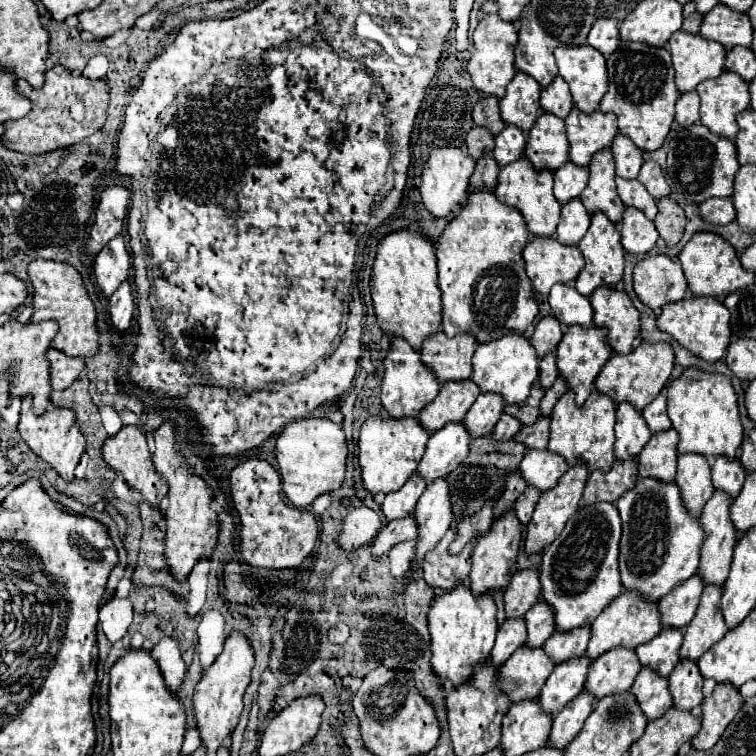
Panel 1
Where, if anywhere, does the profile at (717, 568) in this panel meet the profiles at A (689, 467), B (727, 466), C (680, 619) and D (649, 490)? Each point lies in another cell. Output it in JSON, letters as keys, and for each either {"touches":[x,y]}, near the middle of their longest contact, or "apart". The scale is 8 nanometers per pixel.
{"A":{"touches":[706,502]},"B":{"touches":[724,491]},"C":{"touches":[701,577]},"D":{"touches":[703,542]}}

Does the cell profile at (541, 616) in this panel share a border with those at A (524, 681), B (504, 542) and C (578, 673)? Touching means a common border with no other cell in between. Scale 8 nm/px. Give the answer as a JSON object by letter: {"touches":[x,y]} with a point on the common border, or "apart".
{"A":{"touches":[532,646]},"B":"apart","C":"apart"}

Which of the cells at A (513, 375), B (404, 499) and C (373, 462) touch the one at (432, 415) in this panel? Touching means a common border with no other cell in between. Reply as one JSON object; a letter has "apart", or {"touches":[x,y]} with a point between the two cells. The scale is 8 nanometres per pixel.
{"A":{"touches":[475,383]},"B":"apart","C":{"touches":[424,425]}}

